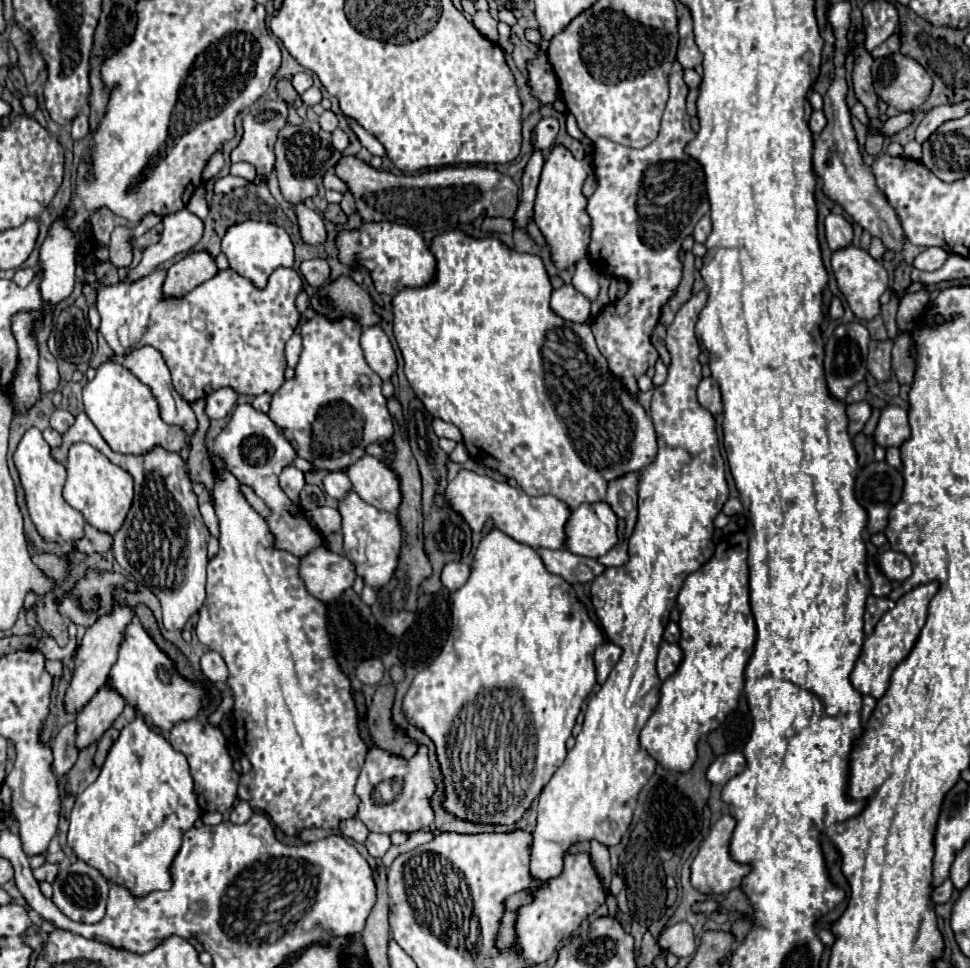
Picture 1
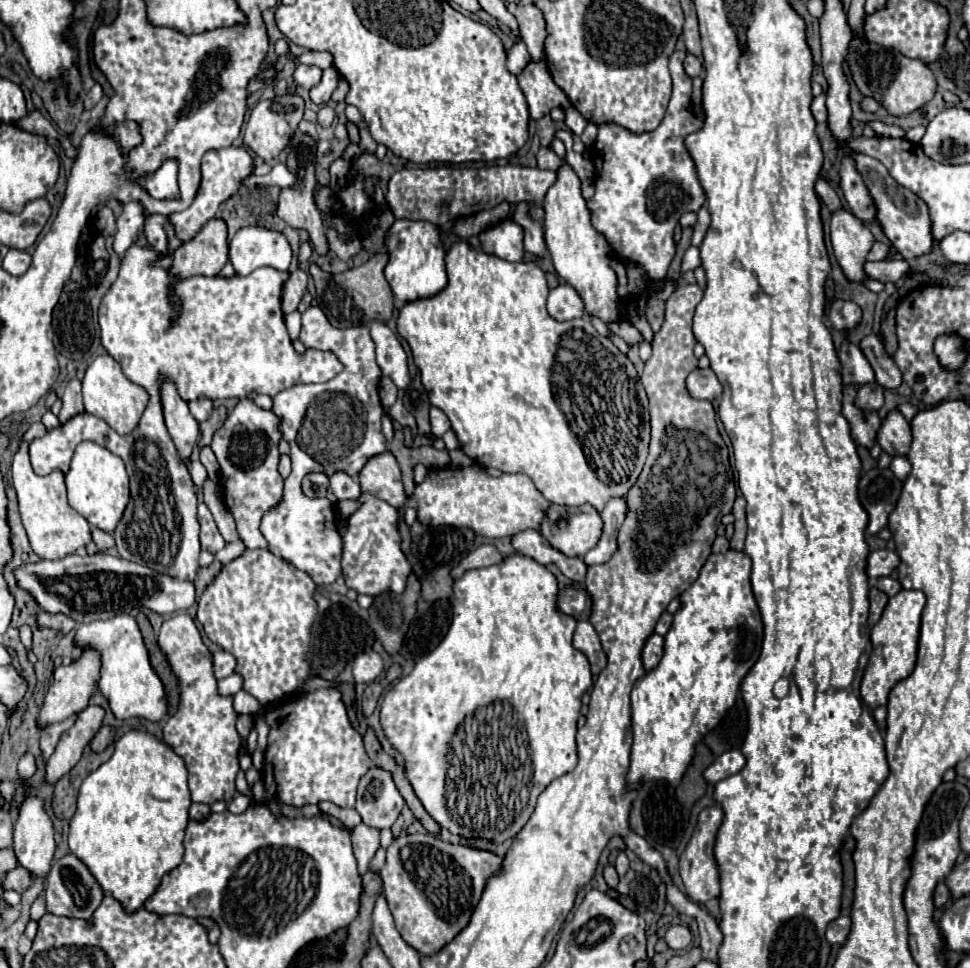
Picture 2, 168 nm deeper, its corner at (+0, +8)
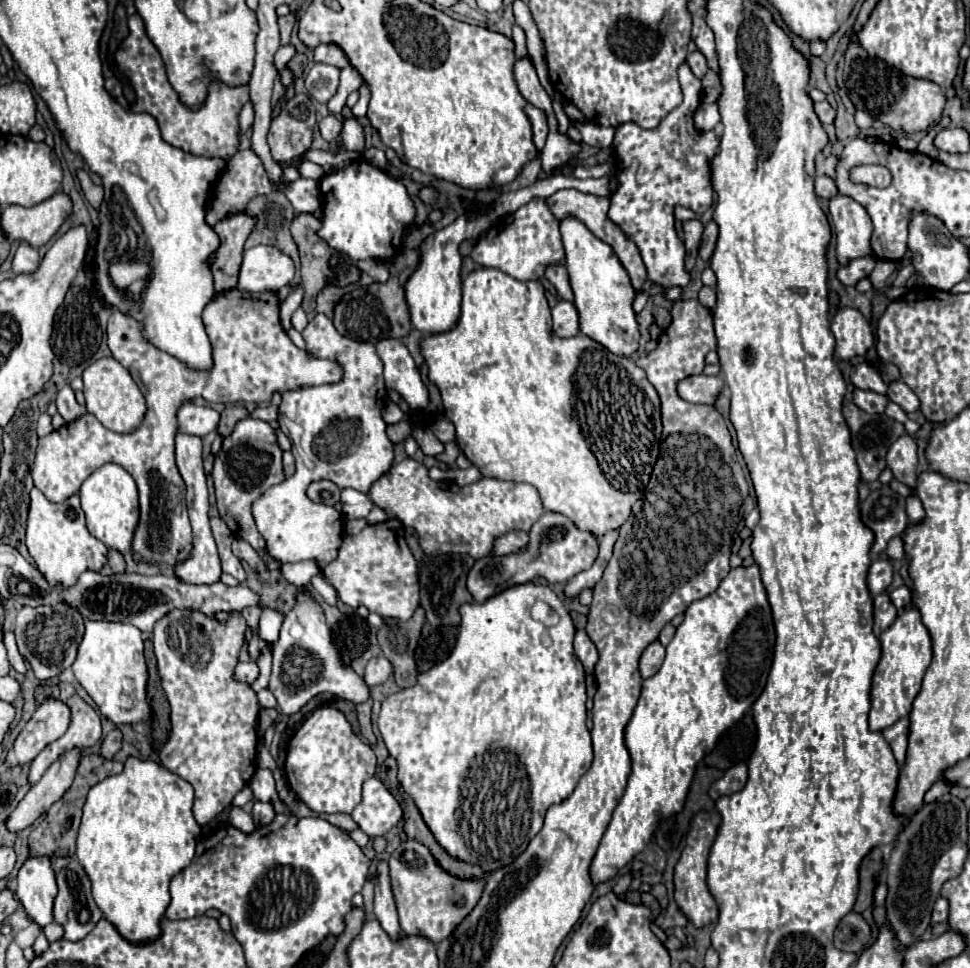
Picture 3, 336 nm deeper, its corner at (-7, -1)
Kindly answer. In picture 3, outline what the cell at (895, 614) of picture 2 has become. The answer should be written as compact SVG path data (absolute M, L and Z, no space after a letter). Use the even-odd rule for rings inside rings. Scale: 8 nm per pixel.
M907 609L903 615L899 615L895 623L881 633L879 641L881 641L881 659L875 667L871 681L871 711L869 711L871 731L883 731L901 717L909 715L913 699L921 691L923 675L931 663L931 637L917 609Z

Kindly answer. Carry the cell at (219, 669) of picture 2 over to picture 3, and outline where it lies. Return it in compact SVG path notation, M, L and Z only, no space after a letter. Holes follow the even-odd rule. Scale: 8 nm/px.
M247 661L247 663L239 663L235 669L235 677L243 683L253 683L259 675L259 667L255 661Z

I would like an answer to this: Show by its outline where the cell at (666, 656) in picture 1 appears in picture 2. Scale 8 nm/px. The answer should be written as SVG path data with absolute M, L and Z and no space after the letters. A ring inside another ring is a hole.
M652 634L644 646L644 652L642 652L642 662L644 662L644 668L650 672L658 666L660 658L664 654L664 638L660 634Z

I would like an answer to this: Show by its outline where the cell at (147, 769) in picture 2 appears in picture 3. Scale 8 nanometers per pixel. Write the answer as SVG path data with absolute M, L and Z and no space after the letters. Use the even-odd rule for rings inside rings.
M129 757L125 761L123 773L103 779L87 795L87 801L85 801L85 807L83 807L83 819L81 819L81 827L79 827L79 837L77 837L77 859L83 865L85 873L89 875L91 883L93 883L93 899L95 899L97 907L103 911L103 917L107 921L111 921L113 927L119 931L119 935L129 943L135 943L135 945L151 943L161 935L161 919L163 919L165 909L169 907L169 901L171 901L171 897L169 897L169 881L191 863L191 859L195 855L195 847L197 847L197 837L201 833L201 827L199 827L199 823L195 821L195 817L191 813L191 807L193 807L193 787L187 781L183 781L179 775L167 771L159 763L141 761L137 757Z

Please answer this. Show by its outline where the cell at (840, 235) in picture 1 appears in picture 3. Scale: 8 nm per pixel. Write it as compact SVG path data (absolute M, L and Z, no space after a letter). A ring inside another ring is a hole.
M817 175L815 177L815 193L825 197L825 199L831 199L833 195L837 195L837 185L831 177L827 175Z

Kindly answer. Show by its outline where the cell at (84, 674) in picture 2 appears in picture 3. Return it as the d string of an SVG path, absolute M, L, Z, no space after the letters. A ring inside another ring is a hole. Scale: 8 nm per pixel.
M47 699L17 735L13 747L7 751L5 765L19 767L35 759L47 743L53 743L59 735L63 735L63 731L67 731L69 721L71 713L67 711L67 705L57 699Z

